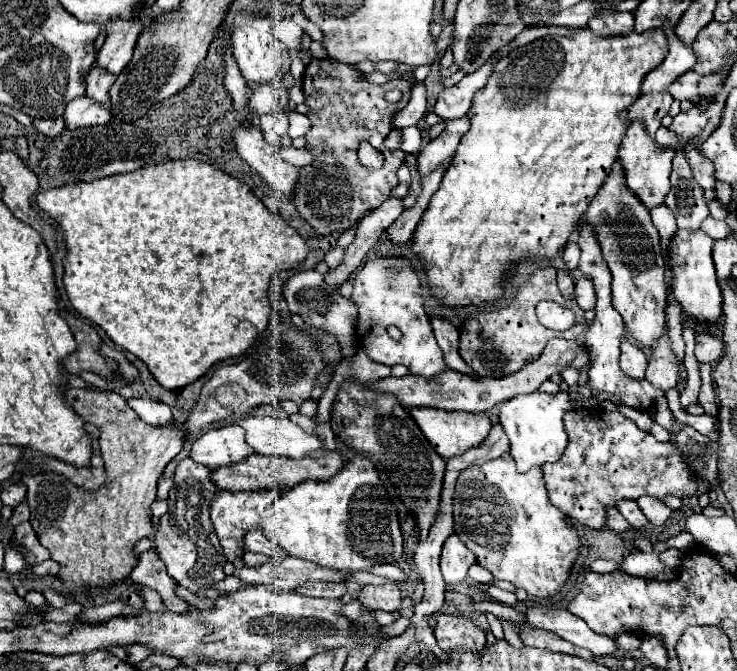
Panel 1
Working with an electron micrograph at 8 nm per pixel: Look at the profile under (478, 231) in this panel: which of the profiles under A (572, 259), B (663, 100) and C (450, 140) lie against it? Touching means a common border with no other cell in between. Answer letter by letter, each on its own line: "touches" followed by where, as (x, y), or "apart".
A: touches (564, 244)
B: touches (646, 75)
C: touches (461, 137)

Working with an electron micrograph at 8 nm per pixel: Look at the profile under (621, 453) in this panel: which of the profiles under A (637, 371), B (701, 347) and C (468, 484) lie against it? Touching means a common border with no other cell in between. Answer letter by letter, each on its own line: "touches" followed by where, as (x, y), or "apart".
A: apart
B: apart
C: touches (550, 499)

